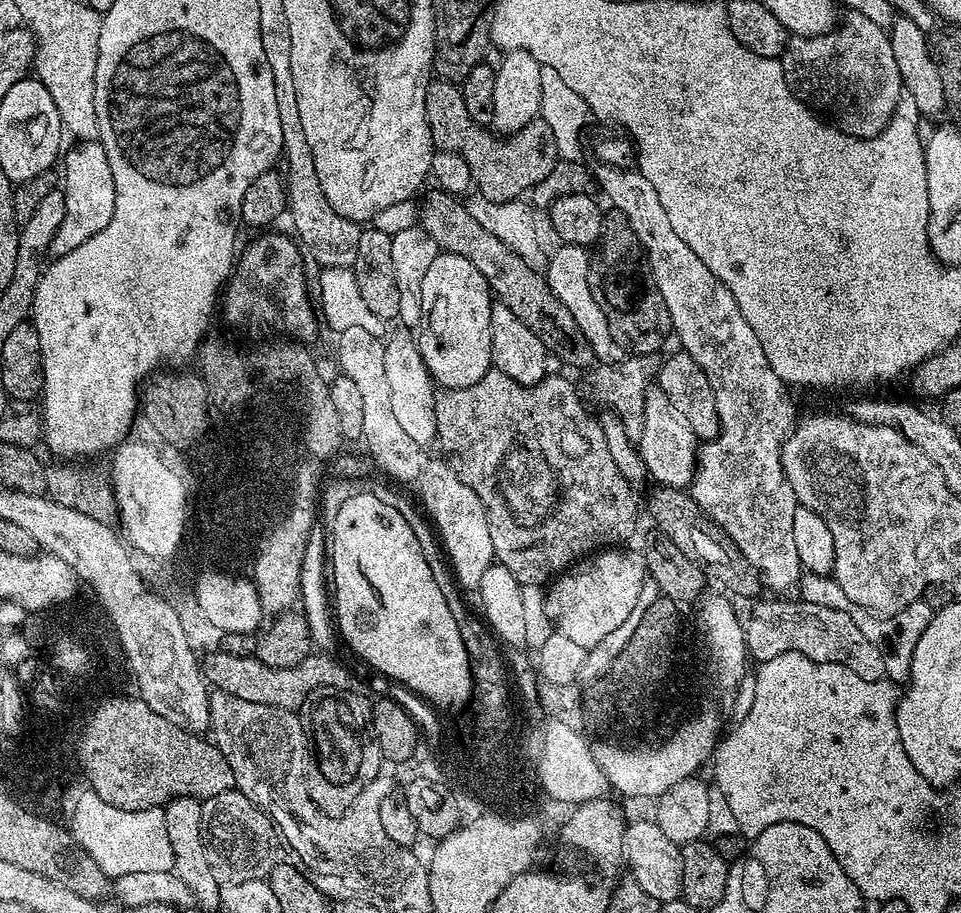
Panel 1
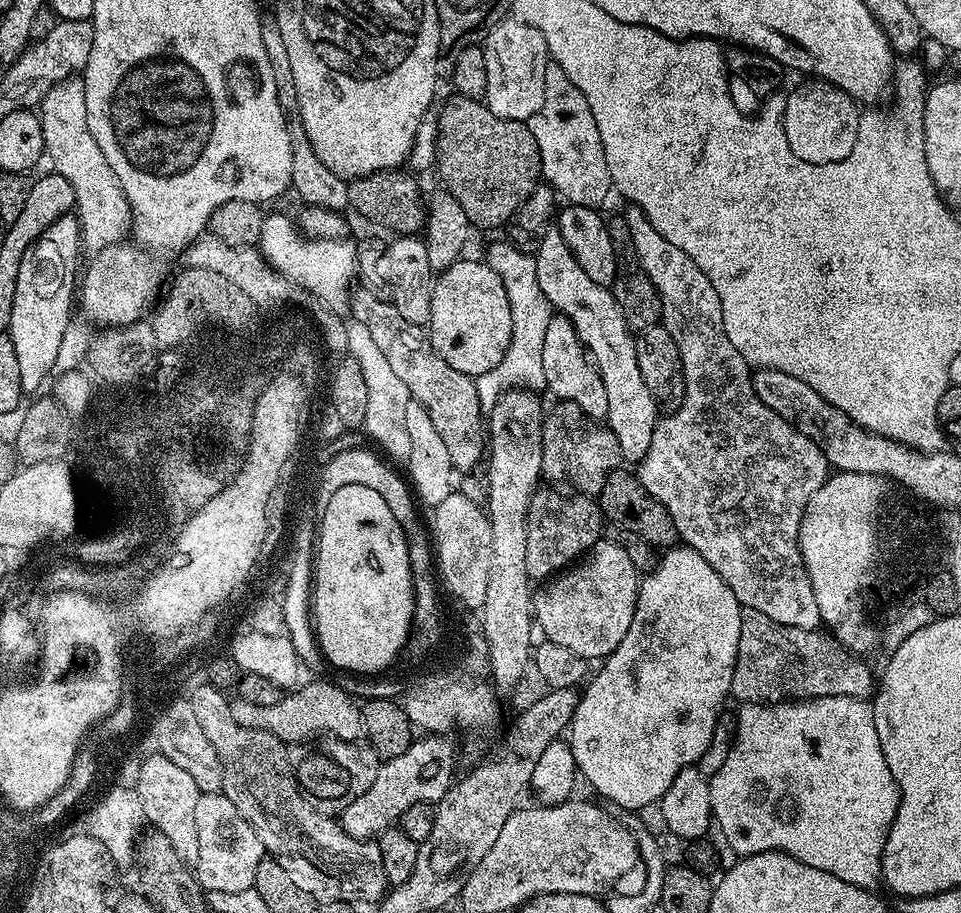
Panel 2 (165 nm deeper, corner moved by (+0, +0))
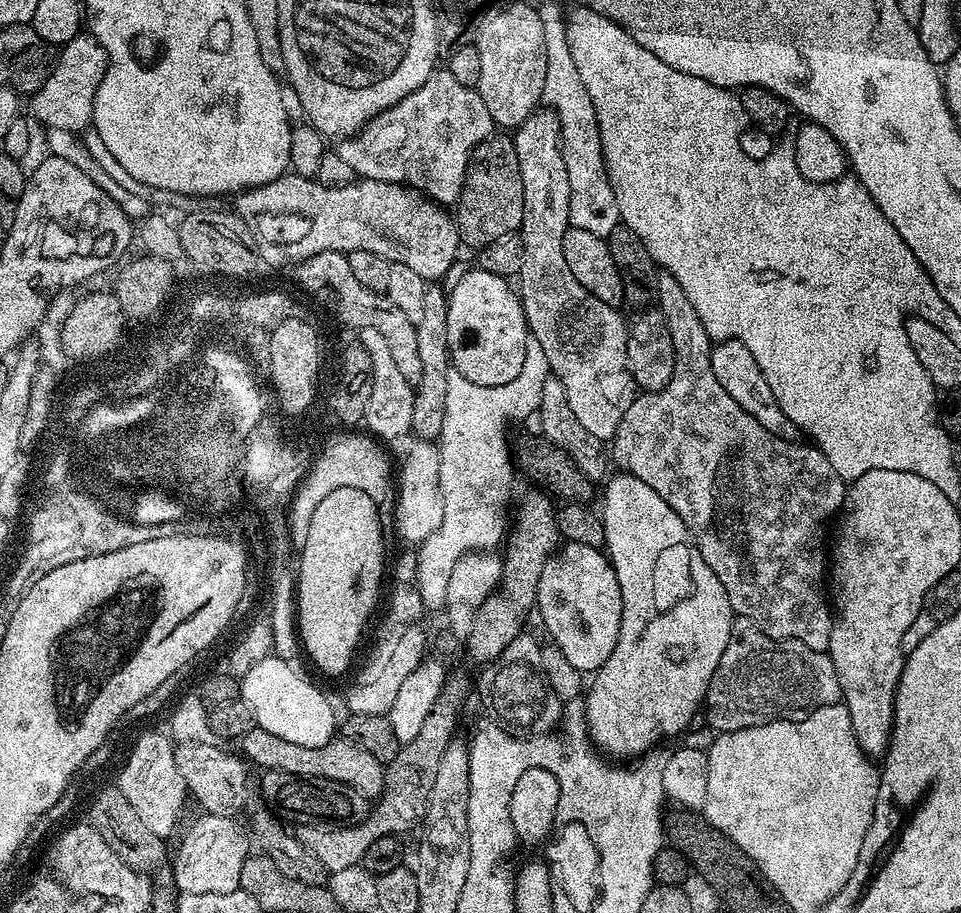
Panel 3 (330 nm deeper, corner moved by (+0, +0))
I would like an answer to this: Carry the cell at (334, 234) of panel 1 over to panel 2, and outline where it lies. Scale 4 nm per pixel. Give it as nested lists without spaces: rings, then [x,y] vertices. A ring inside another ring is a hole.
[[[274,22],[262,23],[262,43],[266,46],[266,58],[270,58],[270,66],[274,70],[274,82],[278,90],[278,102],[284,115],[288,117],[288,133],[292,147],[292,183],[291,191],[297,192],[305,201],[305,205],[313,208],[325,208],[330,212],[343,213],[348,208],[348,184],[340,176],[335,176],[314,154],[314,146],[310,146],[310,138],[306,138],[304,124],[300,121],[300,107],[294,90],[294,74],[290,74],[290,54],[286,50],[286,42],[282,42],[282,34]]]

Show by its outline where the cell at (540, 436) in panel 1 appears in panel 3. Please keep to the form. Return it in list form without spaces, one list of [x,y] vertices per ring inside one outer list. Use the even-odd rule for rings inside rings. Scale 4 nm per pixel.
[[[345,253],[314,254],[310,259],[302,260],[295,265],[294,272],[304,284],[321,284],[325,289],[336,288],[337,295],[340,297],[343,318],[350,322],[352,329],[373,328],[378,330],[378,334],[382,334],[382,338],[386,338],[388,349],[390,349],[390,354],[394,358],[398,370],[402,370],[402,374],[406,374],[408,380],[419,381],[420,364],[415,346],[415,324],[410,322],[410,318],[406,318],[406,314],[402,314],[402,310],[398,310],[398,306],[394,306],[394,302],[390,302],[387,294],[366,290],[366,286],[362,286],[362,282],[358,282],[358,278],[354,278]]]

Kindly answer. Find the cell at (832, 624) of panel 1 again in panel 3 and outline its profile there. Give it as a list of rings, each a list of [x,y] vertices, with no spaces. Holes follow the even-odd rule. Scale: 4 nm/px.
[[[736,616],[730,630],[730,642],[718,662],[718,670],[710,678],[710,686],[704,695],[702,716],[713,733],[733,732],[750,726],[769,724],[771,720],[804,720],[822,706],[839,705],[842,700],[838,674],[827,652],[810,650],[797,640],[775,640],[766,635],[754,622],[744,616]]]

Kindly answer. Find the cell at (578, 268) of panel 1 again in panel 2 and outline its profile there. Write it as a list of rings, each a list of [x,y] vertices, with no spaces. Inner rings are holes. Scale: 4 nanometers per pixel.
[[[553,315],[548,326],[543,343],[542,371],[545,374],[546,388],[556,395],[557,401],[574,402],[590,418],[607,417],[606,390],[602,386],[600,373],[596,371],[596,365],[590,359],[584,343],[578,338],[574,326],[565,316]]]

